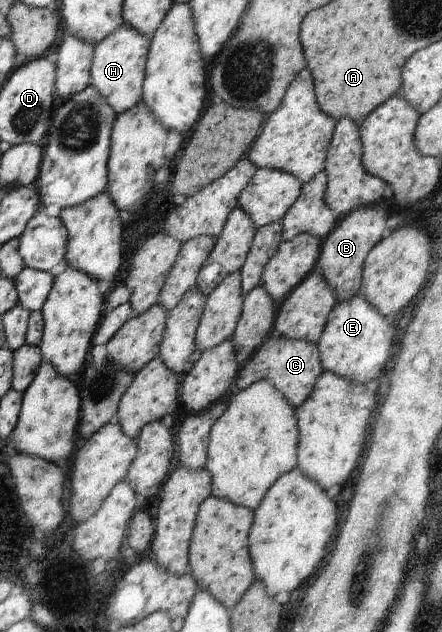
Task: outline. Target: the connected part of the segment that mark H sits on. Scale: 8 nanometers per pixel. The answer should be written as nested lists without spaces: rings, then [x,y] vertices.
[[[126,22],[110,37],[106,37],[95,46],[95,57],[91,68],[92,85],[100,89],[118,115],[127,113],[143,101],[143,84],[147,76],[150,50],[151,39]]]

